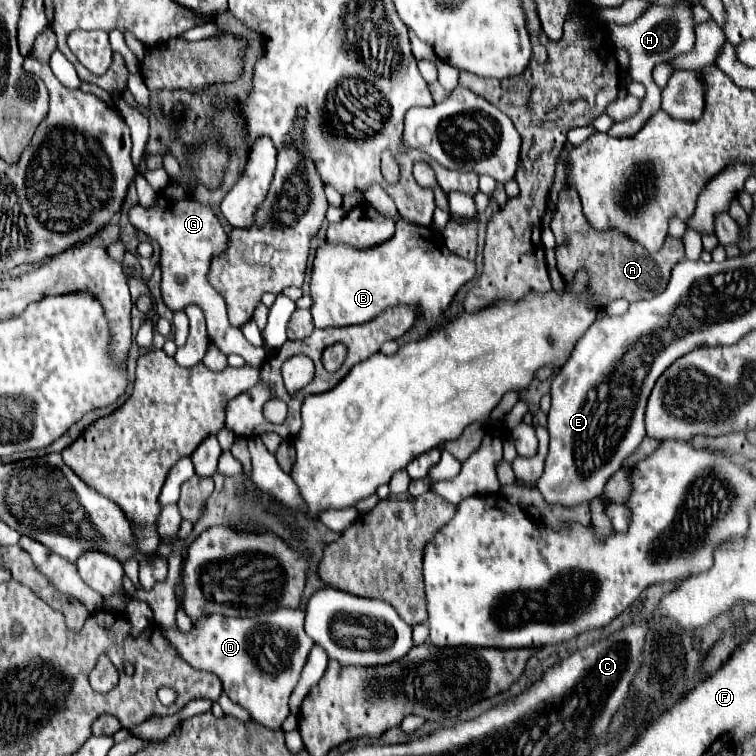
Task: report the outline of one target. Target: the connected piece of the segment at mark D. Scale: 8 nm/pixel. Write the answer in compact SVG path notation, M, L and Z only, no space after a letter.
M278 608L276 612L256 618L212 614L196 622L190 634L170 630L164 632L164 636L188 664L214 672L228 698L246 708L258 724L270 730L282 728L282 722L290 714L288 698L300 680L308 652L314 648L314 642L304 632L304 612L290 608Z

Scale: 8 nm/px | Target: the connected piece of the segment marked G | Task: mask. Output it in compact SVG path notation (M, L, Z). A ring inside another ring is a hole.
M170 182L156 198L156 202L150 208L144 208L140 204L132 206L130 222L148 234L152 240L156 240L162 248L160 256L160 268L162 268L162 298L170 310L184 310L188 304L196 304L204 310L206 324L208 324L208 336L210 340L228 356L228 354L240 354L246 364L260 366L266 358L264 348L252 346L240 328L232 326L228 322L226 314L226 302L219 293L212 288L207 280L210 260L220 256L224 248L228 248L228 234L218 222L216 214L210 206L198 202L194 196L190 196L188 188Z

